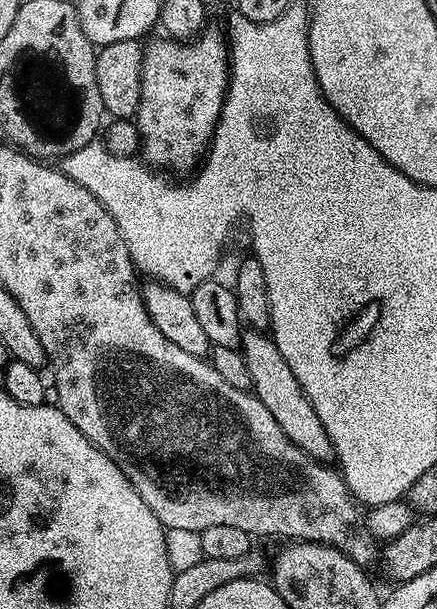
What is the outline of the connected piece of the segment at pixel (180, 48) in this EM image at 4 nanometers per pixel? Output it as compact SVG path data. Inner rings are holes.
M211 27L205 28L195 43L177 41L167 35L160 35L157 41L151 41L144 45L140 98L134 118L136 129L140 132L142 157L157 170L191 174L208 151L212 133L216 130L220 112L228 97L228 42L221 30L219 33Z

